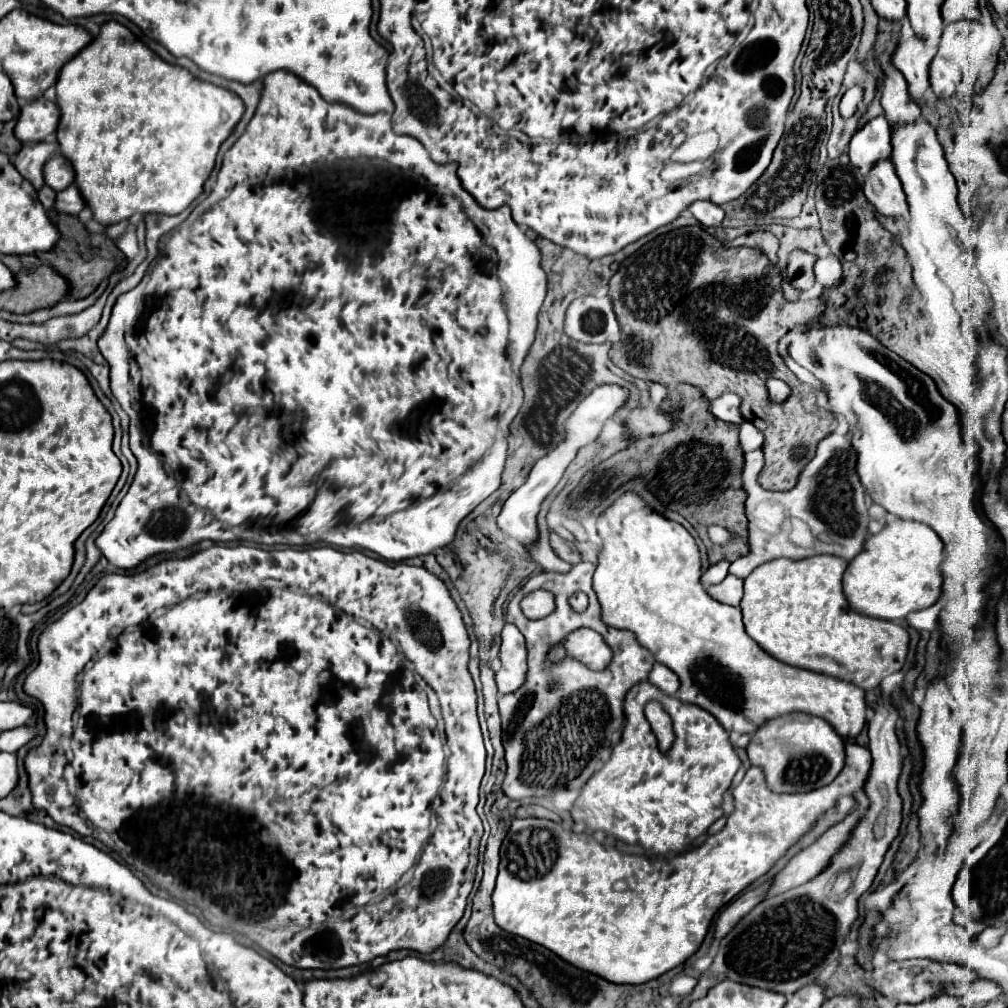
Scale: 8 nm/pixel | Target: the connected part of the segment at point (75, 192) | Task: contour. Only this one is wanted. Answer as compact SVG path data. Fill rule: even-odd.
M71 185L71 187L67 187L67 191L57 193L57 203L55 203L57 211L77 215L83 207L85 207L85 199L83 199L81 191L77 189L77 185Z

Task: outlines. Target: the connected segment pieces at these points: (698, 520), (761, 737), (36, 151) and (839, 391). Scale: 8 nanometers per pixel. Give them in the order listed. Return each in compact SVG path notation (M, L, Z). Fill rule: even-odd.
M687 383L671 387L671 401L681 403L683 411L677 421L677 427L663 435L653 435L635 441L629 449L615 453L593 471L589 471L583 481L571 493L571 505L593 509L615 491L627 479L641 475L647 479L649 489L673 511L681 513L699 533L701 541L707 547L709 563L733 561L747 553L747 517L745 517L745 499L741 473L743 473L743 451L739 447L739 425L729 425L717 419L709 411L709 399L697 387ZM723 525L731 531L731 543L725 547L711 545L707 541L707 527Z
M787 713L769 719L753 733L747 755L751 765L763 767L767 787L775 793L803 793L825 787L839 775L845 759L839 733L825 719L807 713Z
M47 141L35 145L23 145L23 149L13 159L13 163L35 189L41 189L45 185L43 167L57 149L59 149L57 143L47 143Z
M815 325L809 331L797 331L787 339L791 357L811 373L815 373L829 389L829 403L835 413L845 415L851 433L853 447L857 447L857 473L859 479L869 493L869 497L883 505L889 513L929 525L945 543L943 547L943 599L945 605L939 611L941 625L941 643L947 649L967 647L975 641L977 623L983 615L983 607L987 607L987 597L983 593L983 585L989 579L991 569L991 537L993 529L987 525L979 511L975 487L971 485L971 475L965 471L963 457L963 437L961 437L961 421L957 409L941 397L933 379L911 363L901 359L891 349L883 347L875 337L855 327L821 327ZM963 613L969 613L969 625L963 621Z

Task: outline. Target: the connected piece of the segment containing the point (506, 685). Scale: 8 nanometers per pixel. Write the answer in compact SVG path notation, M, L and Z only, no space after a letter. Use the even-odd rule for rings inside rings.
M507 623L501 631L501 671L495 675L499 693L517 691L523 685L525 671L527 671L527 649L523 635L515 629L515 625Z

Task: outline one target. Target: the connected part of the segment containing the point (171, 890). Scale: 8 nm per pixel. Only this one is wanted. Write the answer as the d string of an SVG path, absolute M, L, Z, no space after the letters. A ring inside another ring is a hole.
M215 544L209 547L209 549L205 549L205 551L199 551L199 553L191 555L191 557L187 557L187 559L163 561L163 563L159 563L159 565L155 565L155 567L151 567L149 571L143 571L143 573L139 573L139 575L105 575L105 577L101 577L101 579L95 583L95 587L87 593L87 597L85 597L79 605L75 605L73 609L69 609L59 621L51 623L51 625L41 633L41 637L39 637L39 665L37 665L37 669L35 669L33 673L27 675L25 685L23 685L25 693L37 697L37 699L41 701L44 710L45 707L47 707L47 689L75 691L75 697L77 697L77 687L79 687L77 675L79 675L79 673L83 671L83 667L91 661L91 655L99 653L103 647L105 647L105 655L93 663L93 667L85 673L83 683L81 683L81 707L79 707L81 719L79 719L79 725L77 725L75 733L73 733L73 713L71 713L67 719L63 719L63 715L59 715L59 719L47 719L44 714L47 737L44 737L42 743L38 746L39 755L47 755L48 747L55 745L56 748L59 743L61 744L63 741L72 742L72 735L75 735L75 739L73 739L75 743L73 743L72 755L75 753L75 765L79 765L79 767L77 767L77 771L79 771L77 777L81 779L79 799L81 799L81 809L83 809L83 813L87 815L87 819L89 819L91 823L87 823L83 817L77 815L75 799L69 795L69 791L67 791L67 781L63 779L63 767L65 767L65 765L61 765L53 755L51 755L51 757L35 757L35 751L37 751L37 747L35 747L29 751L29 755L27 755L27 759L25 759L25 769L27 769L27 773L29 773L29 789L31 789L31 793L33 793L33 805L35 805L37 809L45 809L47 815L49 815L55 823L67 825L67 827L71 827L73 831L77 831L77 833L83 835L83 837L85 837L85 835L93 835L93 837L97 835L95 838L99 839L106 846L111 847L113 851L117 851L117 855L119 855L127 865L131 865L131 867L143 871L143 873L151 879L151 883L155 883L159 889L167 891L169 895L173 895L173 897L177 897L177 899L181 899L181 901L185 901L185 903L195 903L195 905L205 913L205 917L211 915L211 913L209 913L211 909L219 909L219 911L223 911L223 915L231 917L233 921L249 923L249 925L251 925L251 935L261 935L261 933L265 933L265 931L275 931L275 929L287 931L289 927L293 927L293 929L297 927L297 931L277 935L277 941L269 941L269 939L267 939L267 941L257 941L257 945L263 947L267 953L271 953L273 957L277 957L277 959L281 959L283 963L293 965L293 967L301 967L301 969L339 969L339 967L349 967L349 965L359 965L359 963L371 961L371 959L375 959L377 955L387 955L387 953L393 951L393 949L413 949L413 951L419 951L419 953L431 953L435 947L441 947L441 945L445 943L449 931L451 931L451 929L455 927L455 923L461 919L461 915L463 915L463 911L465 911L465 905L467 905L467 897L469 897L469 893L471 893L471 889L473 889L475 867L477 867L477 855L479 855L479 839L481 839L481 835L484 833L481 819L479 819L475 807L477 807L477 803L479 803L479 783L481 783L483 773L485 773L485 747L483 747L481 729L479 729L479 721L477 721L477 695L475 695L475 685L473 685L471 673L469 673L469 669L467 669L467 663L469 663L469 637L467 637L465 625L463 625L463 621L461 621L461 613L459 613L455 601L451 599L451 595L449 595L449 591L447 591L447 587L445 587L445 583L443 583L441 579L437 579L433 573L429 573L429 571L423 569L423 567L411 567L411 565L401 565L401 563L399 563L399 565L389 565L389 563L385 563L385 561L381 561L381 559L367 557L367 555L359 553L359 550L343 553L343 551L339 551L330 546L321 546L301 550L287 547L283 550L261 551L258 547L245 546L242 544L234 547ZM273 577L279 577L287 589L273 589L273 591L263 591L263 593L257 591L257 593L255 593L255 589L261 587L261 581L263 581L263 579L273 579ZM241 583L247 583L247 587L249 587L253 593L251 593L251 591L249 591L249 593L241 593L241 595L225 595L225 593L223 593L223 589L239 589ZM339 705L341 705L341 707L343 707L343 705L345 705L345 707L355 707L355 719L351 719L351 725L355 725L355 727L349 727L349 725L347 725L347 715L339 709ZM61 732L67 732L67 736L63 738ZM241 813L243 813L243 815L249 815L249 819L251 819L253 823L237 821ZM193 827L199 827L199 843L191 837L191 831L195 831ZM417 858L419 859L419 867L415 867L415 879L413 879L407 887L397 889L395 893L385 895L379 903L375 903L375 901L377 901L377 895L383 893L385 889L393 887L393 885L401 879L401 875L403 875L407 869L415 865ZM345 905L351 905L351 907L355 909L355 913L349 913L349 909L345 909Z

